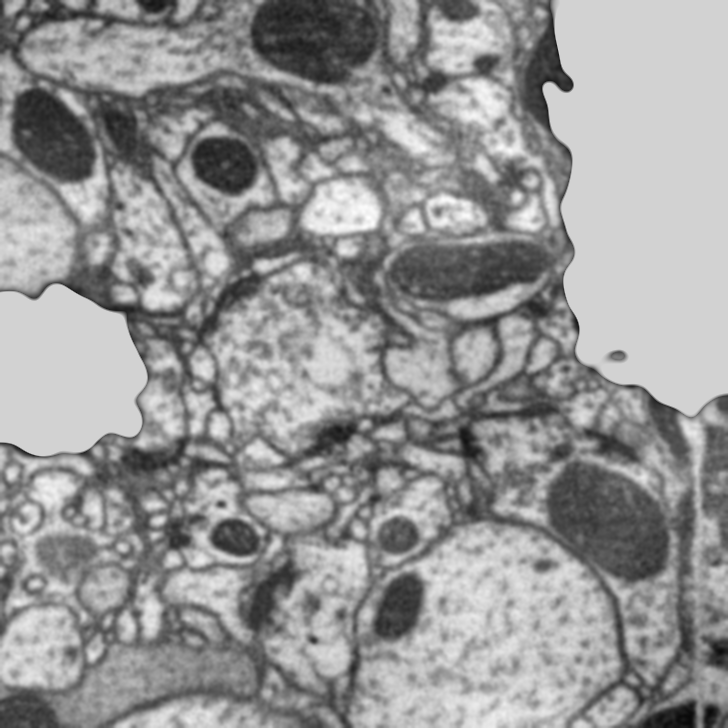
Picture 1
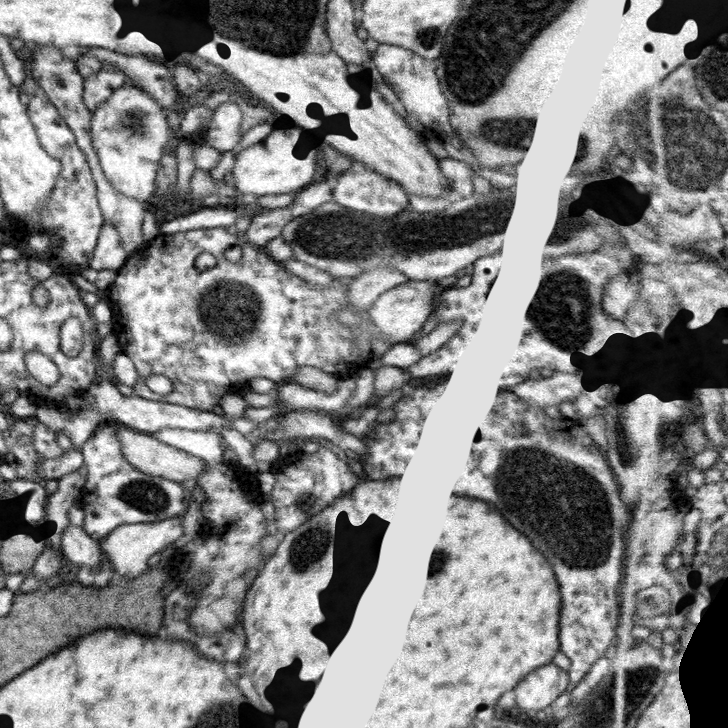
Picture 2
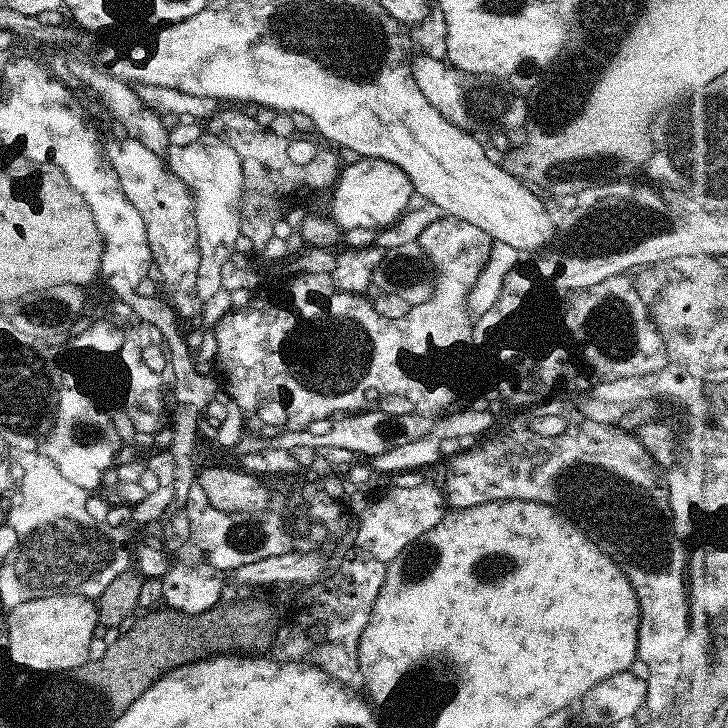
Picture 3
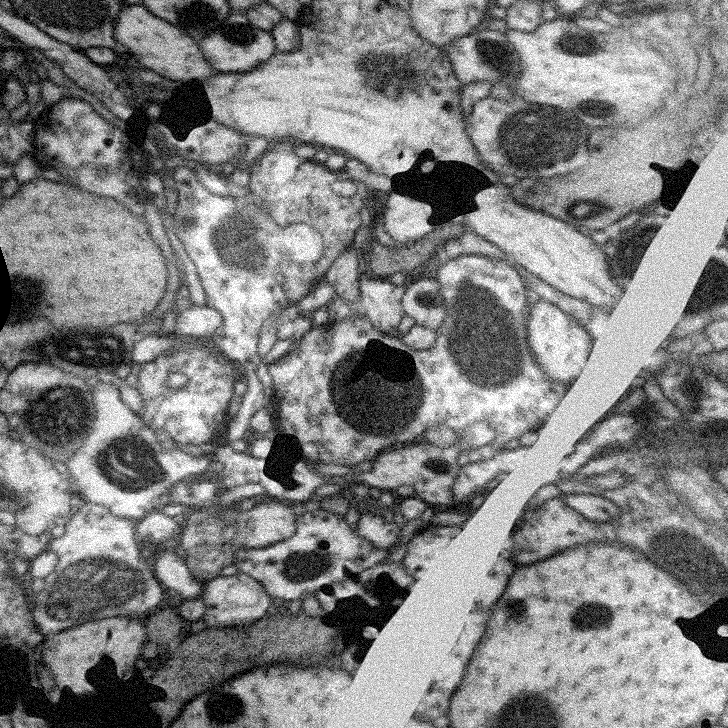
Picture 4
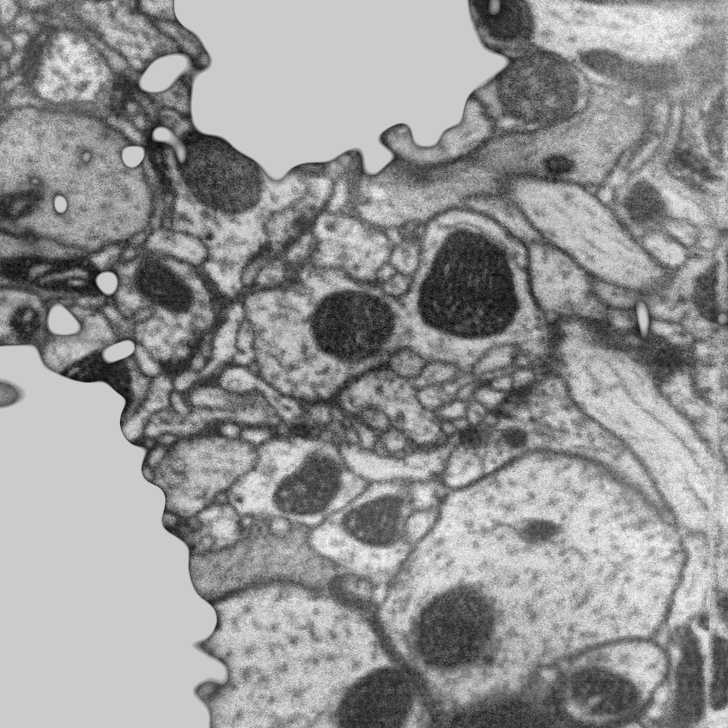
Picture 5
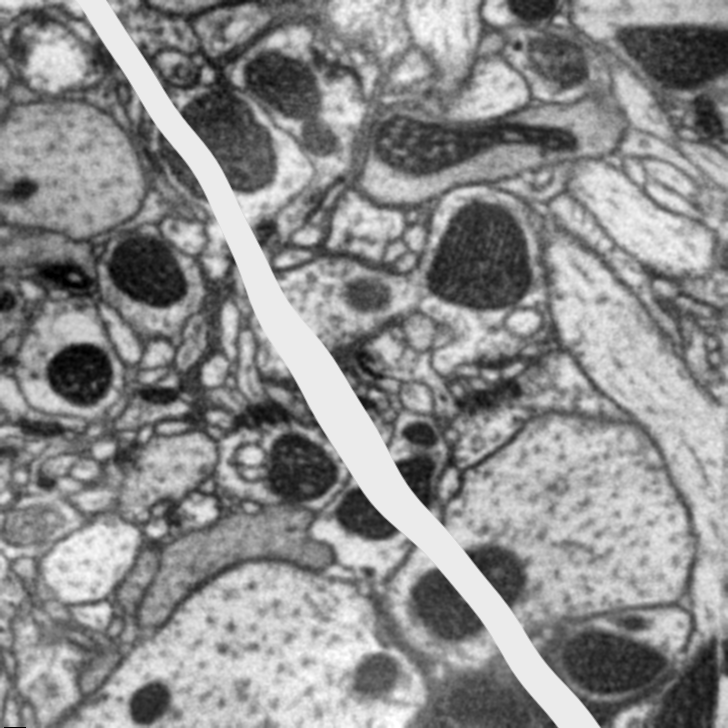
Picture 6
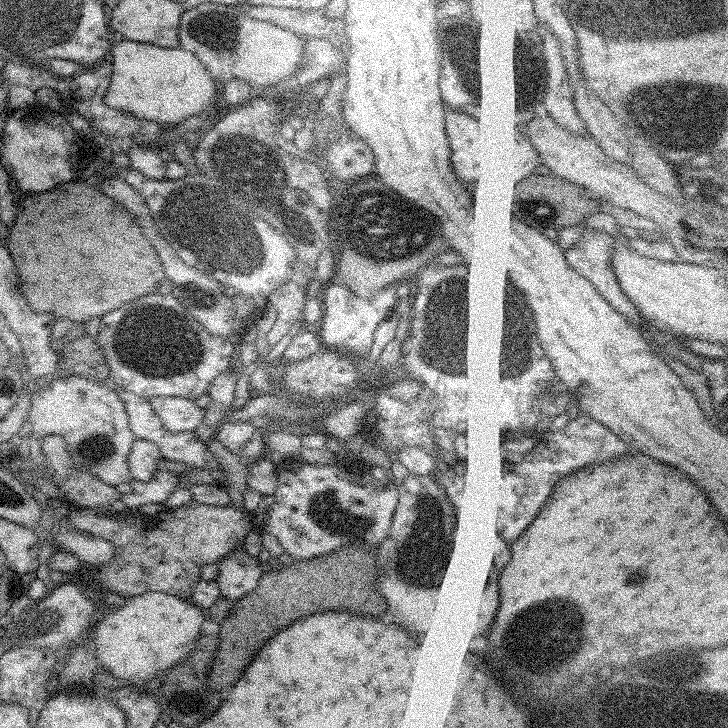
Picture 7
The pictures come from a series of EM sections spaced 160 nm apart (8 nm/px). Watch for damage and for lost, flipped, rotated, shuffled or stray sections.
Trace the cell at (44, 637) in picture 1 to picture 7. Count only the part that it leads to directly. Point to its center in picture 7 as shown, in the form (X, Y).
(143, 639)

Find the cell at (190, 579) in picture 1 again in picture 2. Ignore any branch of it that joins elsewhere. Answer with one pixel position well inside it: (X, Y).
(128, 547)

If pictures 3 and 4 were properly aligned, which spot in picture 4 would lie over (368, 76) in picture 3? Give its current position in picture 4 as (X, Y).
(413, 112)

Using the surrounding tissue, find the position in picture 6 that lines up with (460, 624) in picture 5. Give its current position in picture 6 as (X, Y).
(447, 613)

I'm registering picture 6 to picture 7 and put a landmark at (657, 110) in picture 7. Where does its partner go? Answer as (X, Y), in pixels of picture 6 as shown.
(666, 57)

